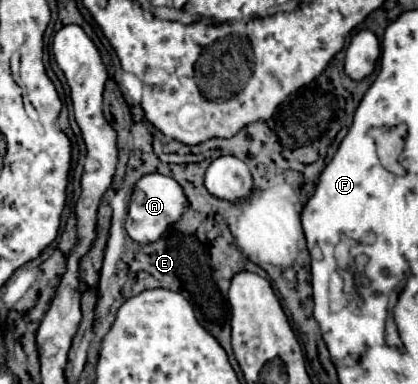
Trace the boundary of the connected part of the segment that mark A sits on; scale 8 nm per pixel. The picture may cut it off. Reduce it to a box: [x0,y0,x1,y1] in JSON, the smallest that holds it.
[125,172,187,244]

